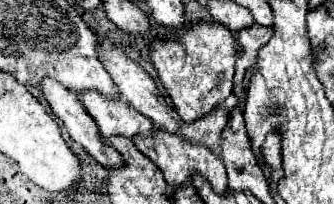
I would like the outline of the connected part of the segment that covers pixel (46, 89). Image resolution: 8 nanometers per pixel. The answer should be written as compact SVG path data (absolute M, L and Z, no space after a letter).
M44 79L40 85L46 101L50 103L56 117L60 117L74 141L78 141L98 163L106 169L124 167L122 155L102 141L96 121L88 115L86 107L80 103L76 93L62 87L62 83L54 79Z

